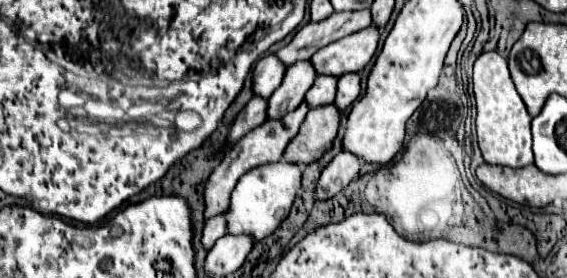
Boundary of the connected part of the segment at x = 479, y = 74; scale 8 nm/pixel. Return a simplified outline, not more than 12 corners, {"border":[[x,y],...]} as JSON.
{"border":[[497,51],[473,65],[485,163],[531,165],[531,115]]}

